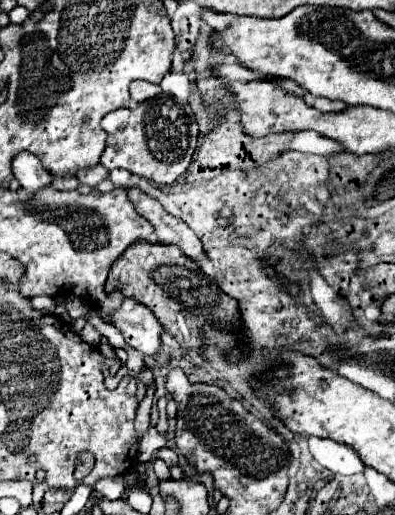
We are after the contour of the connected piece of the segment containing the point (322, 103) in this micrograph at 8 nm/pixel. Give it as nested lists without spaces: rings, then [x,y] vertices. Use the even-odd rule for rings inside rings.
[[[317,97],[313,102],[313,107],[321,112],[339,112],[346,109],[348,105],[342,101],[332,101],[324,97]]]

